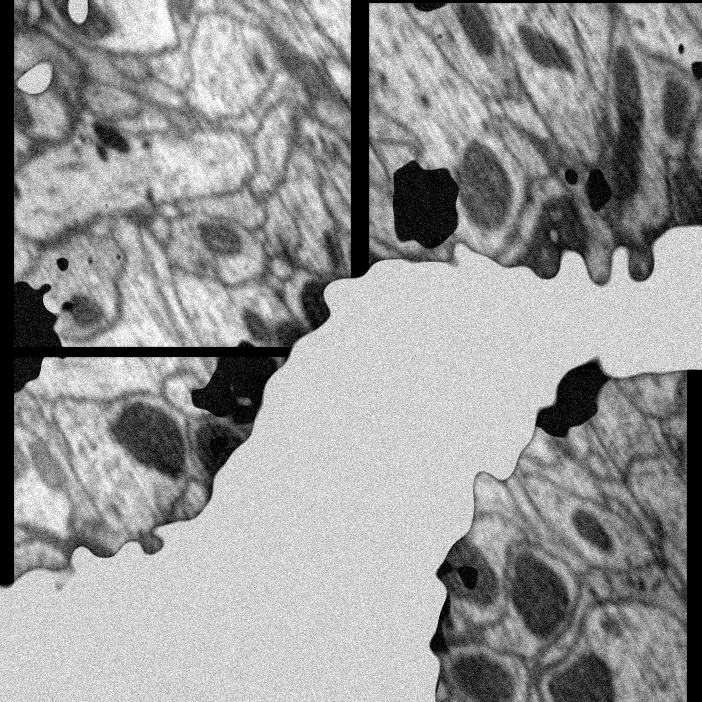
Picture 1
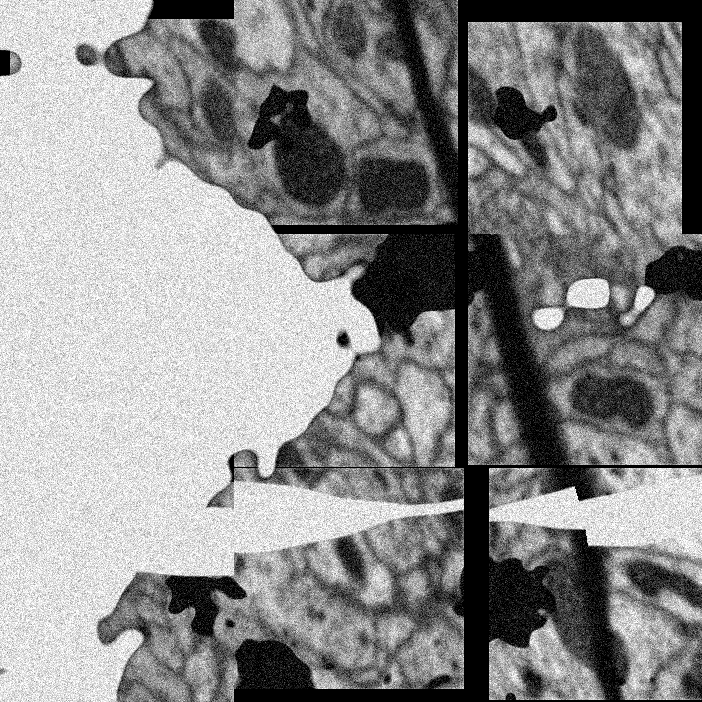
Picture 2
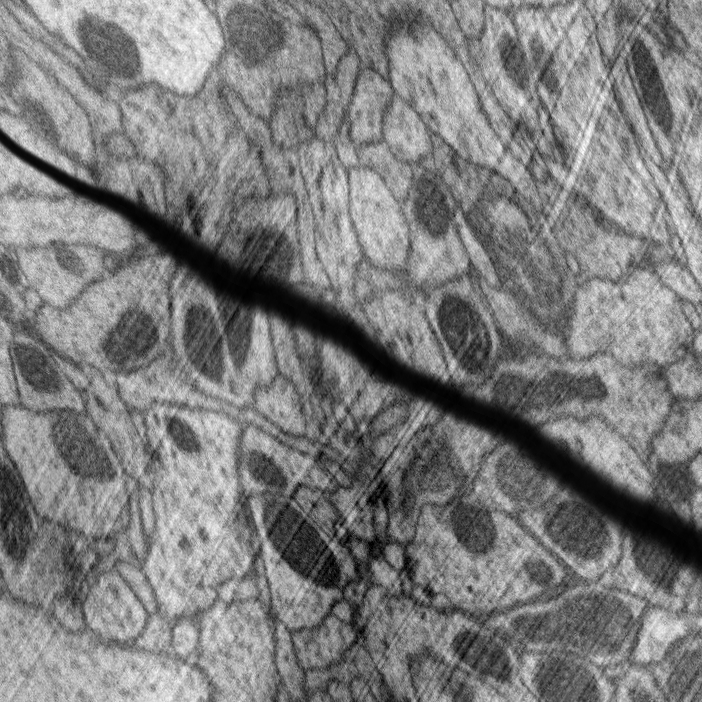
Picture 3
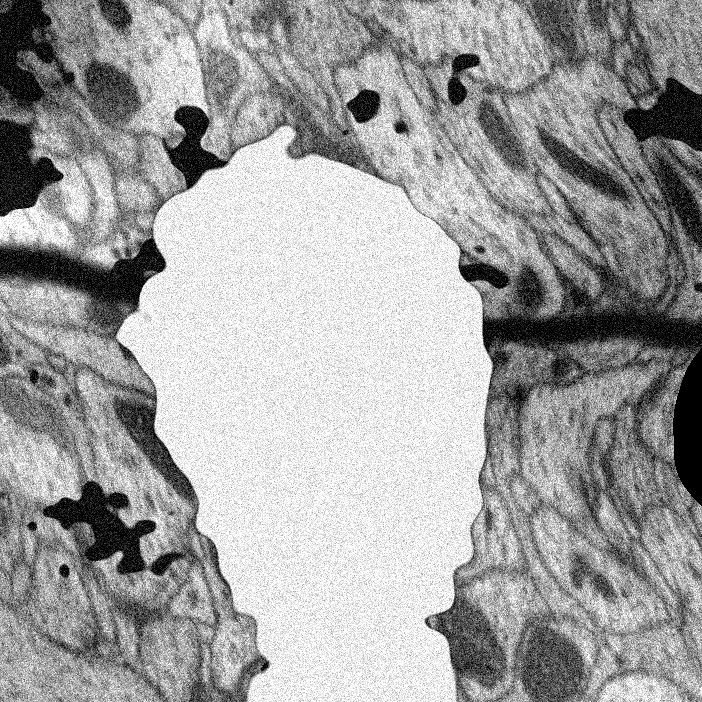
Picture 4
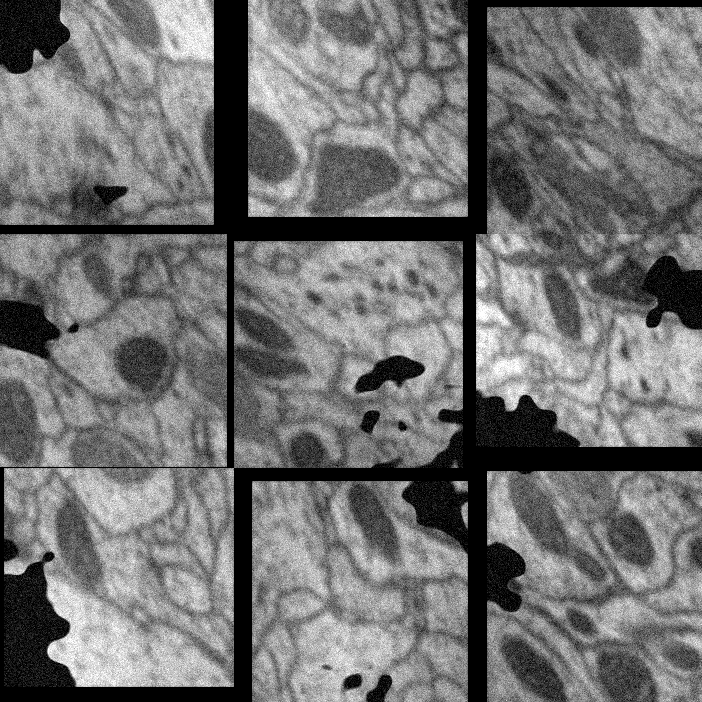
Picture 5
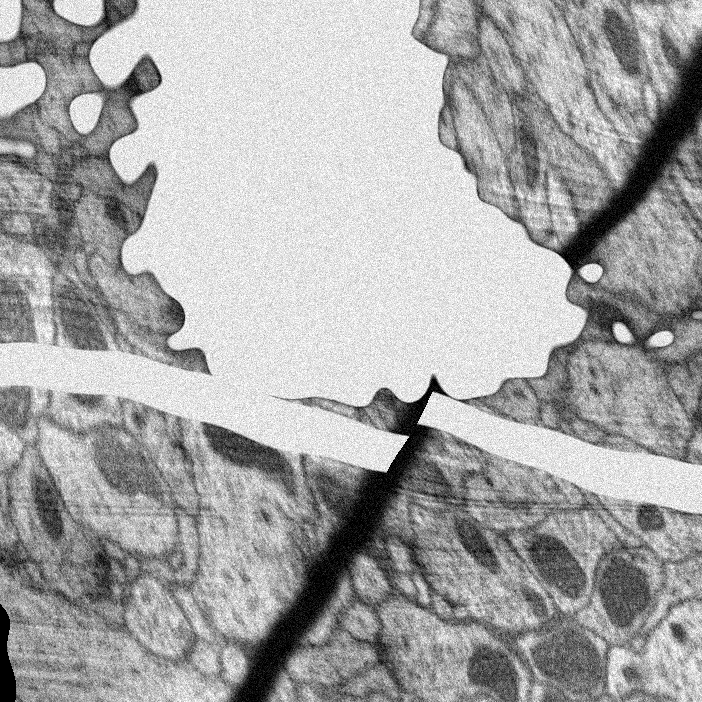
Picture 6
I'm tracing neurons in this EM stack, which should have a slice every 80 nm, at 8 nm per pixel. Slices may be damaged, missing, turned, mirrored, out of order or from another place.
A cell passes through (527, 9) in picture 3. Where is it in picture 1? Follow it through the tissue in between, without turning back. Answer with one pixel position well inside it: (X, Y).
(533, 19)

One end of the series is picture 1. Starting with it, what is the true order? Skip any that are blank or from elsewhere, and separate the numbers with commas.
1, 4, 6, 3, 5, 2

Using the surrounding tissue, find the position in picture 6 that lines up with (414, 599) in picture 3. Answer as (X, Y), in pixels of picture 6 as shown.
(447, 620)

